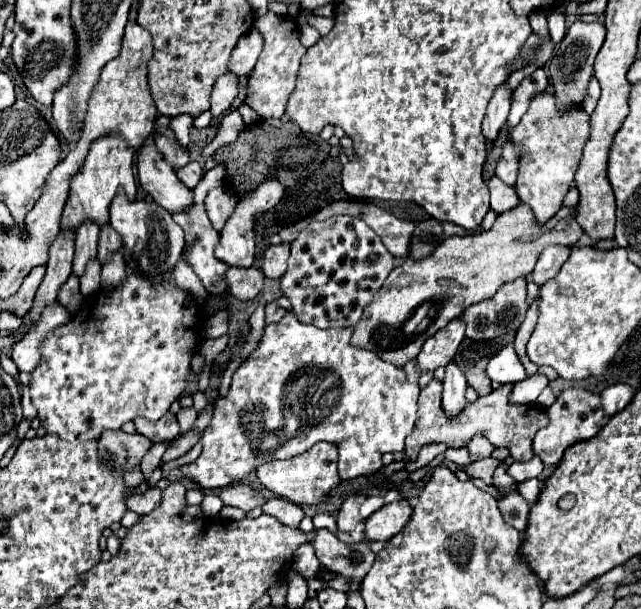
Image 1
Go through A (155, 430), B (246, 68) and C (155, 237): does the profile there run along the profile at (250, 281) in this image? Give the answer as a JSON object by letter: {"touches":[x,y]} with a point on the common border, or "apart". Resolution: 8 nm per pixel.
{"A":"apart","B":"apart","C":"apart"}

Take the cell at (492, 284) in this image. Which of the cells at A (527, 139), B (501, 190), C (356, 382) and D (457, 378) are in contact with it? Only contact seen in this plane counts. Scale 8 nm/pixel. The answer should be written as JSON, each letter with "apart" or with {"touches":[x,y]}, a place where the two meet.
{"A":{"touches":[535,215]},"B":{"touches":[510,208]},"C":{"touches":[372,351]},"D":"apart"}

